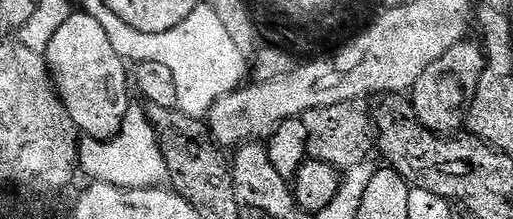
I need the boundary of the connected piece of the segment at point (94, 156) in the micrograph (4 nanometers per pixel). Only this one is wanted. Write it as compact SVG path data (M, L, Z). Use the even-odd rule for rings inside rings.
M137 104L130 105L123 124L114 138L85 138L79 146L79 166L90 174L93 182L106 182L128 190L157 188L168 179L167 164L163 160L157 134L144 109Z

